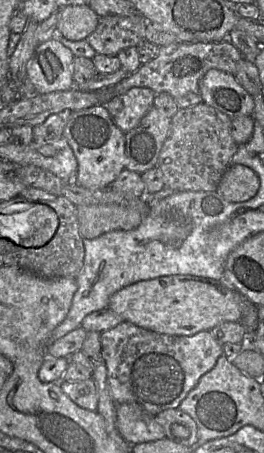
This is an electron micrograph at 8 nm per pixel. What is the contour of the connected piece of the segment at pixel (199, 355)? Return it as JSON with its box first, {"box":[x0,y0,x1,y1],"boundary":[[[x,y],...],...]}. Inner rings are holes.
{"box":[101,321,223,416],"boundary":[[[127,321],[101,333],[101,350],[115,403],[136,404],[154,416],[166,409],[178,408],[200,378],[223,355],[222,345],[210,331],[191,336],[168,335]]]}

